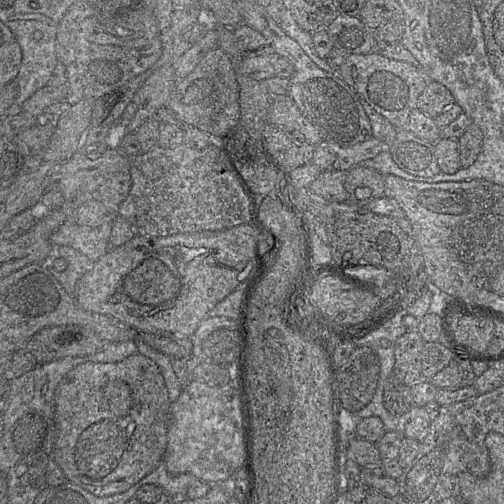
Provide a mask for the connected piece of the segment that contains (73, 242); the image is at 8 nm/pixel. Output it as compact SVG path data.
M68 219L51 235L50 240L53 246L70 246L96 262L110 251L111 231L112 222L86 227Z

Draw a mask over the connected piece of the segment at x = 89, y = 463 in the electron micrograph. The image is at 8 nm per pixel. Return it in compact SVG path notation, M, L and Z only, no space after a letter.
M139 352L116 363L88 361L77 365L63 377L55 392L52 460L64 473L66 482L96 496L125 492L163 460L168 442L170 404L159 367Z

